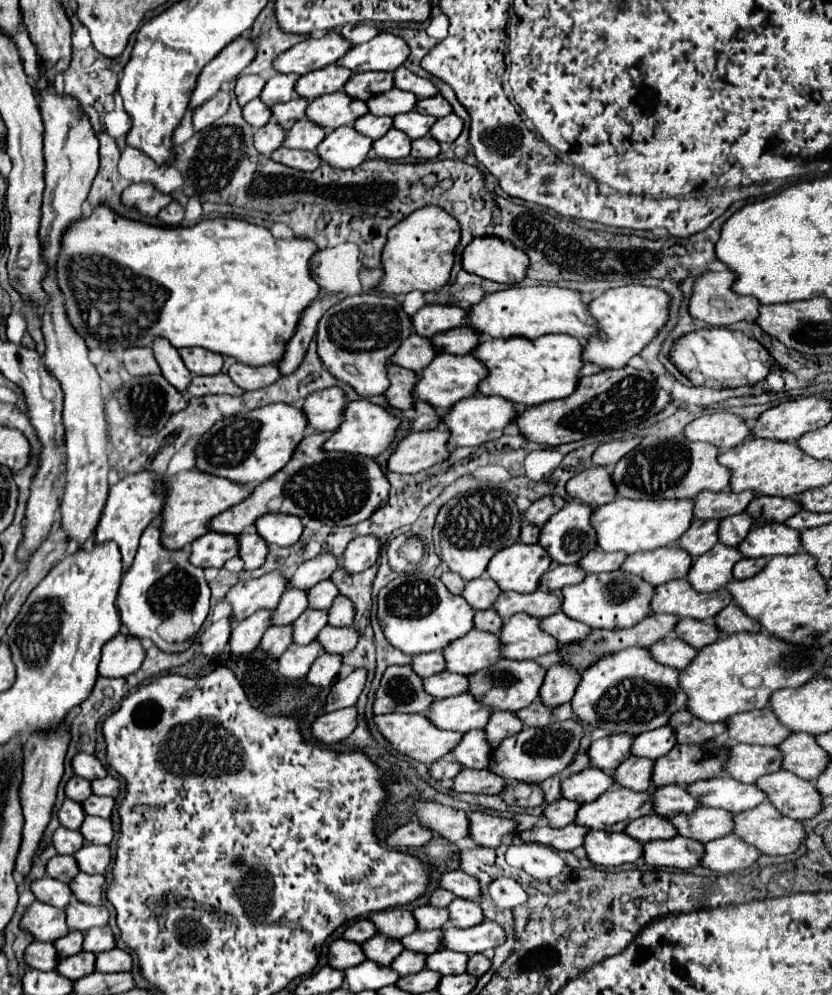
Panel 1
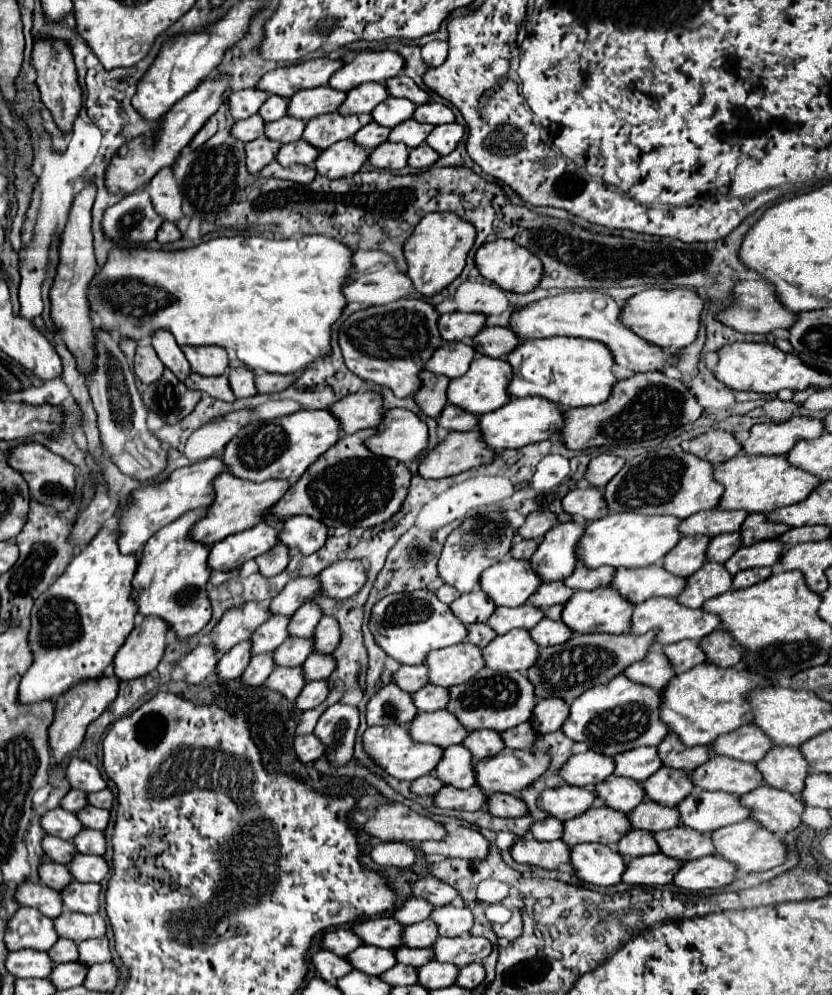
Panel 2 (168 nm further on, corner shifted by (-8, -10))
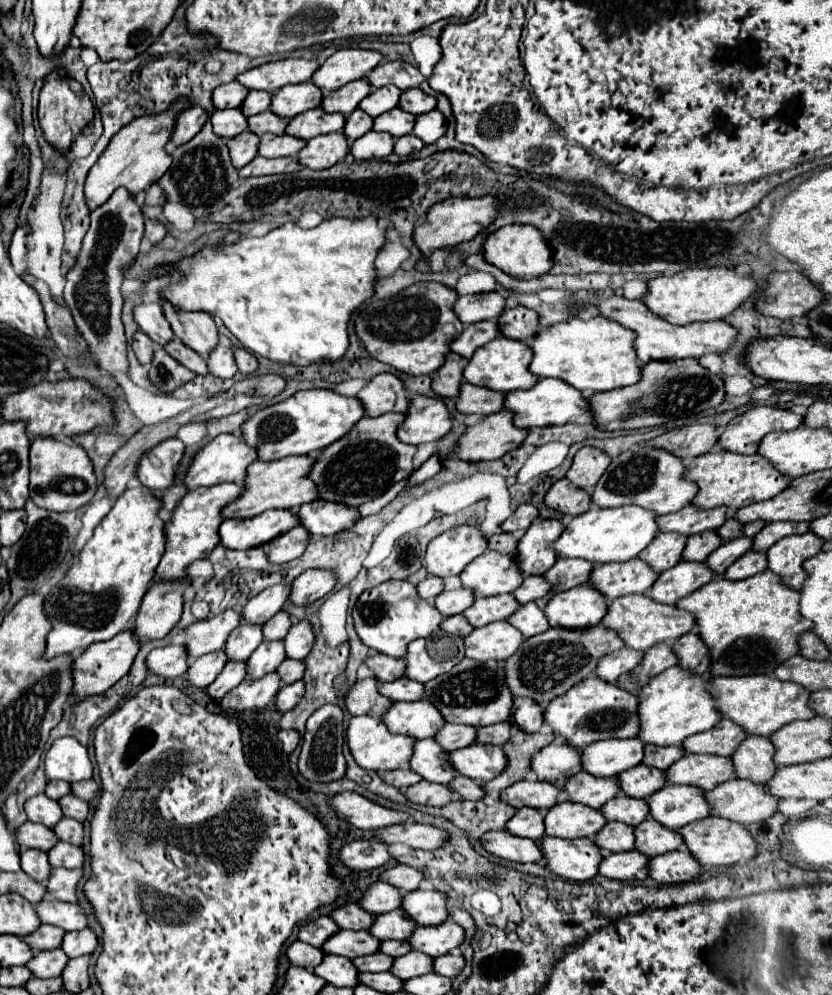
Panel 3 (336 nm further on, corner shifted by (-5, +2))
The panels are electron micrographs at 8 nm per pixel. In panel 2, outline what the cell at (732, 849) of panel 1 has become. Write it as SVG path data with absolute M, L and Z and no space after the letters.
M704 856L694 862L682 862L682 868L674 876L674 886L698 892L710 888L728 886L736 878L732 862L726 862L716 856Z

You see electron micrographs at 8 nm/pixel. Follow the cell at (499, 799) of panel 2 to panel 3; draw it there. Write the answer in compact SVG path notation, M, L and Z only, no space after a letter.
M461 774L455 776L453 790L465 800L483 800L483 796L485 796L485 790L483 790L483 786L479 782L473 782L471 778L461 776Z

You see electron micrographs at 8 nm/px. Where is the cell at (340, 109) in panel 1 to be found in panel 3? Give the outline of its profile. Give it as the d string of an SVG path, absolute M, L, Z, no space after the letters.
M315 108L315 110L307 110L307 112L291 118L291 122L287 126L287 134L303 138L303 140L311 140L321 134L341 132L343 126L345 126L343 114L337 114L337 112L329 114L323 108Z

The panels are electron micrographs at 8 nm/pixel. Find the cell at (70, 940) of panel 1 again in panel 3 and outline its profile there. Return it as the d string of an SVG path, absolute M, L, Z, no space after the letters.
M41 924L39 930L35 930L35 934L25 936L25 942L31 944L31 948L35 950L53 950L61 946L63 936L65 936L65 930L59 930L57 926L51 926L51 924Z

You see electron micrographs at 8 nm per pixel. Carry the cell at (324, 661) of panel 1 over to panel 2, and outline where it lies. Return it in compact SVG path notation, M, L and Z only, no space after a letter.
M318 680L318 682L308 682L304 688L302 688L302 694L296 698L296 708L300 712L304 710L310 710L310 708L316 708L322 700L326 700L328 696L328 684L324 680Z

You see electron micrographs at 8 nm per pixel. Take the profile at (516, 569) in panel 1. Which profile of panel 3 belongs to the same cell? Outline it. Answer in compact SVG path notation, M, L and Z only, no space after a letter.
M487 550L461 572L461 582L477 596L495 596L515 592L523 584L523 574L513 556Z

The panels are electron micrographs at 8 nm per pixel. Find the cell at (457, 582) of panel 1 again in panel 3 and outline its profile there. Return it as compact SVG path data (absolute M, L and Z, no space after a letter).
M427 576L423 582L419 582L417 590L419 590L419 596L421 596L421 598L425 598L425 600L435 600L435 596L439 596L439 594L445 590L445 584L443 584L443 578Z

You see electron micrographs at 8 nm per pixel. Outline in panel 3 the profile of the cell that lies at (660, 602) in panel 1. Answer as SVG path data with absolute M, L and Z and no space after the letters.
M629 594L623 598L615 598L615 602L609 602L609 612L603 618L603 624L611 630L617 630L625 646L635 650L649 650L657 642L673 642L675 638L691 632L695 628L695 616L691 612L679 610L675 604L655 602L647 594Z

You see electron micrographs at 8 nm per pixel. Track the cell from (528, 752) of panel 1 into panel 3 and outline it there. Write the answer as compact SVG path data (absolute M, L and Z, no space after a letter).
M475 744L463 750L451 752L453 768L467 778L473 778L481 784L493 780L507 768L507 756L501 746Z

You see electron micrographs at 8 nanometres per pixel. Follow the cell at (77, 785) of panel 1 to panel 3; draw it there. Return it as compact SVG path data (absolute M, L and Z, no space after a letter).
M51 780L51 782L47 784L45 794L47 794L49 798L53 798L53 800L59 800L59 798L63 798L63 796L71 794L71 784L61 782L61 780Z

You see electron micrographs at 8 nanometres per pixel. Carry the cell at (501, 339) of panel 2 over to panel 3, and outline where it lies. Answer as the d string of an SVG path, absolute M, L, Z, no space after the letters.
M525 306L505 310L497 318L497 324L501 334L511 340L529 340L539 330L537 314Z

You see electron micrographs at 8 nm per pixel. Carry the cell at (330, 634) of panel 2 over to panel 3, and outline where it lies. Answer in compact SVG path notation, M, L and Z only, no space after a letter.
M301 620L295 626L291 626L287 638L285 638L285 652L287 658L305 660L315 644L315 632L309 620Z

